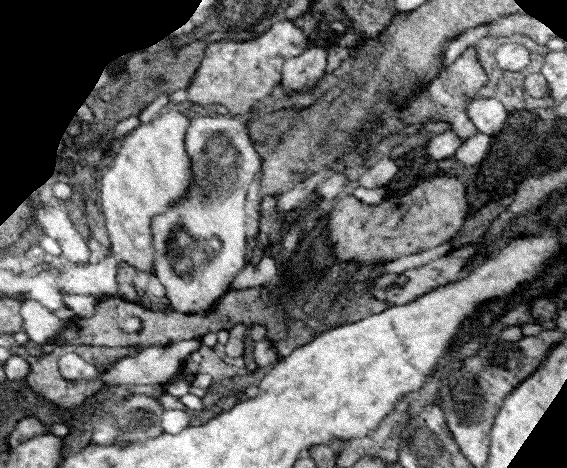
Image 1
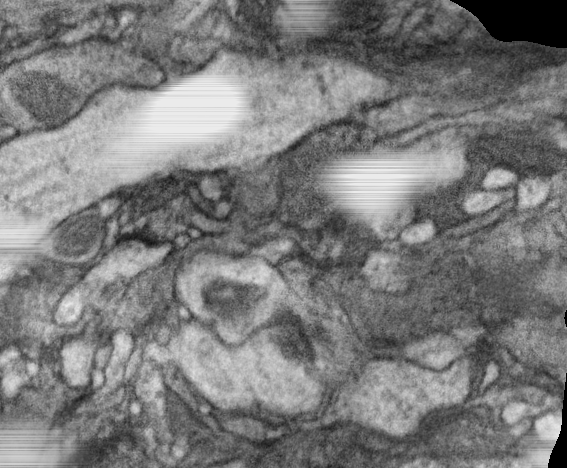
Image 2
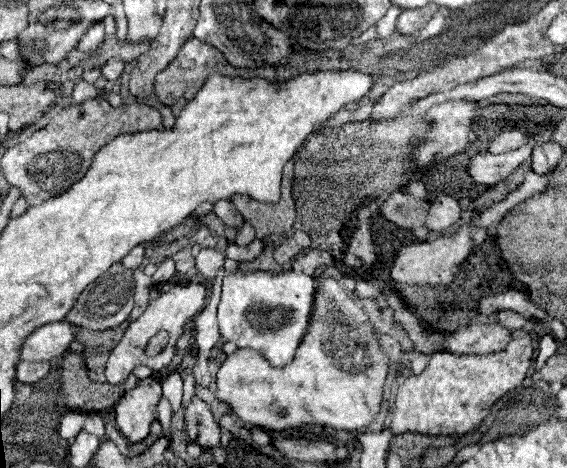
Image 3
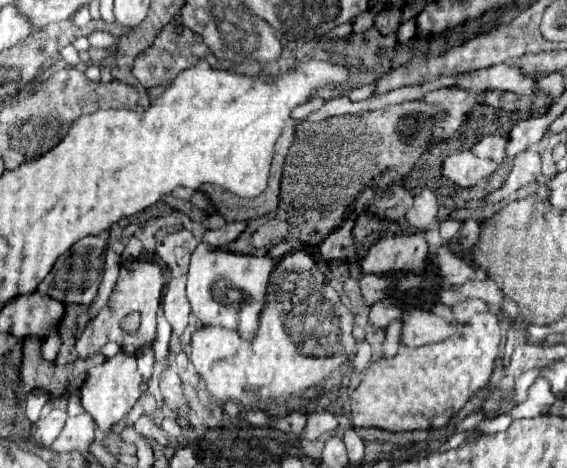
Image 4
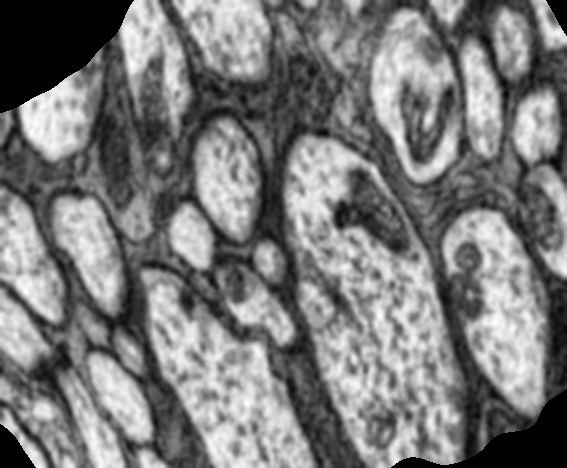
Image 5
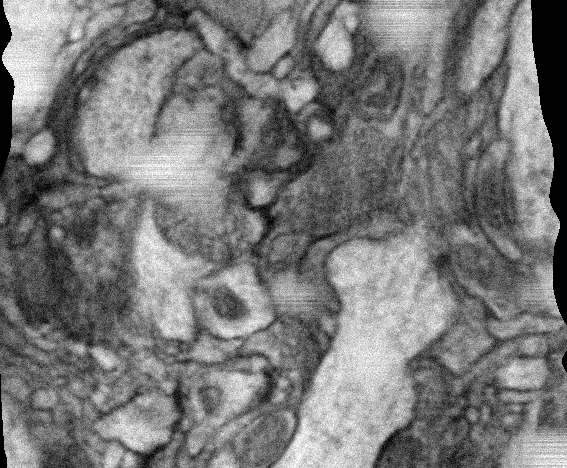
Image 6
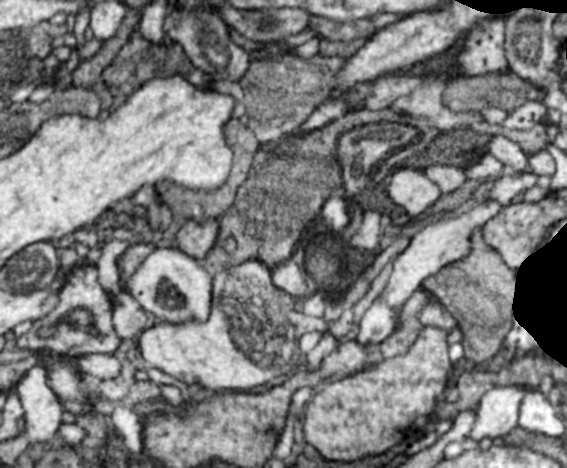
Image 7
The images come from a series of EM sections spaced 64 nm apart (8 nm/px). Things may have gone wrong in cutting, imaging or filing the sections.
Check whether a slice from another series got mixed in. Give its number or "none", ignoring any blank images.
5

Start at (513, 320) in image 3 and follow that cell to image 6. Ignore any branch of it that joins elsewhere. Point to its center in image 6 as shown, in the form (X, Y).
(204, 67)

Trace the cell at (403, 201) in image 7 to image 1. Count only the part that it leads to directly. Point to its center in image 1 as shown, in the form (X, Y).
(442, 145)

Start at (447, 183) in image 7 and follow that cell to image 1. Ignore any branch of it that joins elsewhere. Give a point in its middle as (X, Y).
(473, 150)

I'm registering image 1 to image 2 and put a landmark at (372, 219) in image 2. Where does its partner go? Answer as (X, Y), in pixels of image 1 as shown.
(350, 221)

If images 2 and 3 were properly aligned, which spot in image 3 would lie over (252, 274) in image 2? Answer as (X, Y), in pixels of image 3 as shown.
(294, 292)

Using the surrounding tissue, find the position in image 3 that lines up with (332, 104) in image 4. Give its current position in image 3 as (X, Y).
(345, 115)

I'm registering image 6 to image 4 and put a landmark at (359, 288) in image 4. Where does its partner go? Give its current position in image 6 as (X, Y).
(221, 172)

